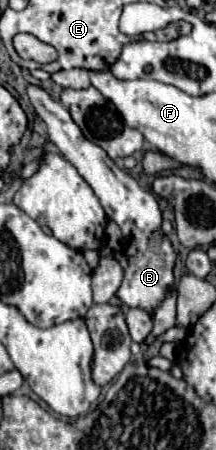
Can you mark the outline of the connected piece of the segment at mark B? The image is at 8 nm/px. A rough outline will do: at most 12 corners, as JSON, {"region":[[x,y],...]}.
{"region":[[28,86],[48,138],[122,230],[116,294],[154,314],[176,252],[156,196],[86,140],[60,102]]}

